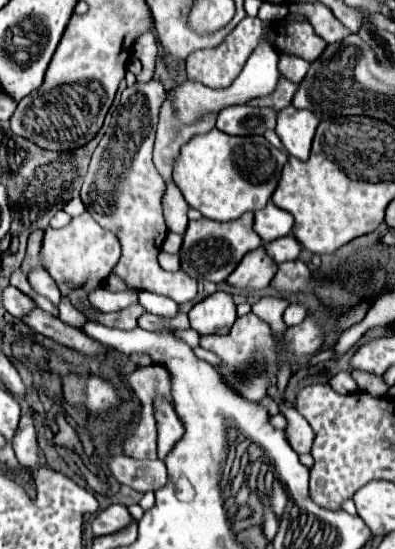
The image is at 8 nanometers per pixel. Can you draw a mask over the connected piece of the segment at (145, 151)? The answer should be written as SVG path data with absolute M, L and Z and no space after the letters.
M159 80L137 82L123 90L121 102L113 112L111 124L93 152L81 188L81 200L87 206L87 212L95 218L95 222L105 230L115 232L121 240L121 258L113 266L113 274L137 292L145 290L165 294L175 302L183 304L197 296L197 282L185 272L165 272L157 262L157 254L167 236L167 226L161 210L165 182L153 166L151 154L159 120L157 114L163 100L165 88Z

